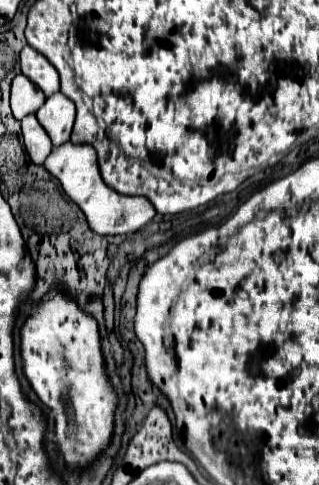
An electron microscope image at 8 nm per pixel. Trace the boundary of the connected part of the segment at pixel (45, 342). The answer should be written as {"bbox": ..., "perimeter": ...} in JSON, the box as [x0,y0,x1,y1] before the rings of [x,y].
{"bbox":[20,290,118,468],"perimeter":[[[54,290],[24,322],[20,334],[24,374],[38,398],[54,410],[58,448],[68,466],[84,468],[110,444],[118,402],[106,376],[98,324],[68,294]]]}

